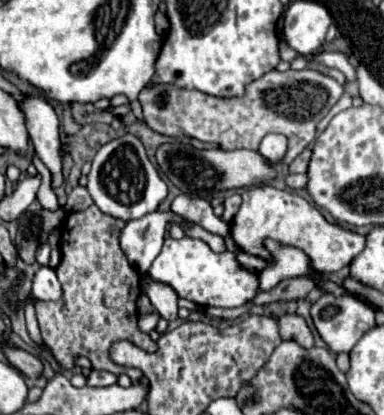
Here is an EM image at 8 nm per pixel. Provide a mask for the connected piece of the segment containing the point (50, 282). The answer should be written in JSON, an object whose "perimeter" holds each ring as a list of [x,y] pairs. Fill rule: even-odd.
{"perimeter":[[[42,266],[36,272],[36,276],[32,280],[32,296],[36,296],[36,300],[44,300],[44,302],[56,302],[62,298],[62,286],[52,268]]]}

